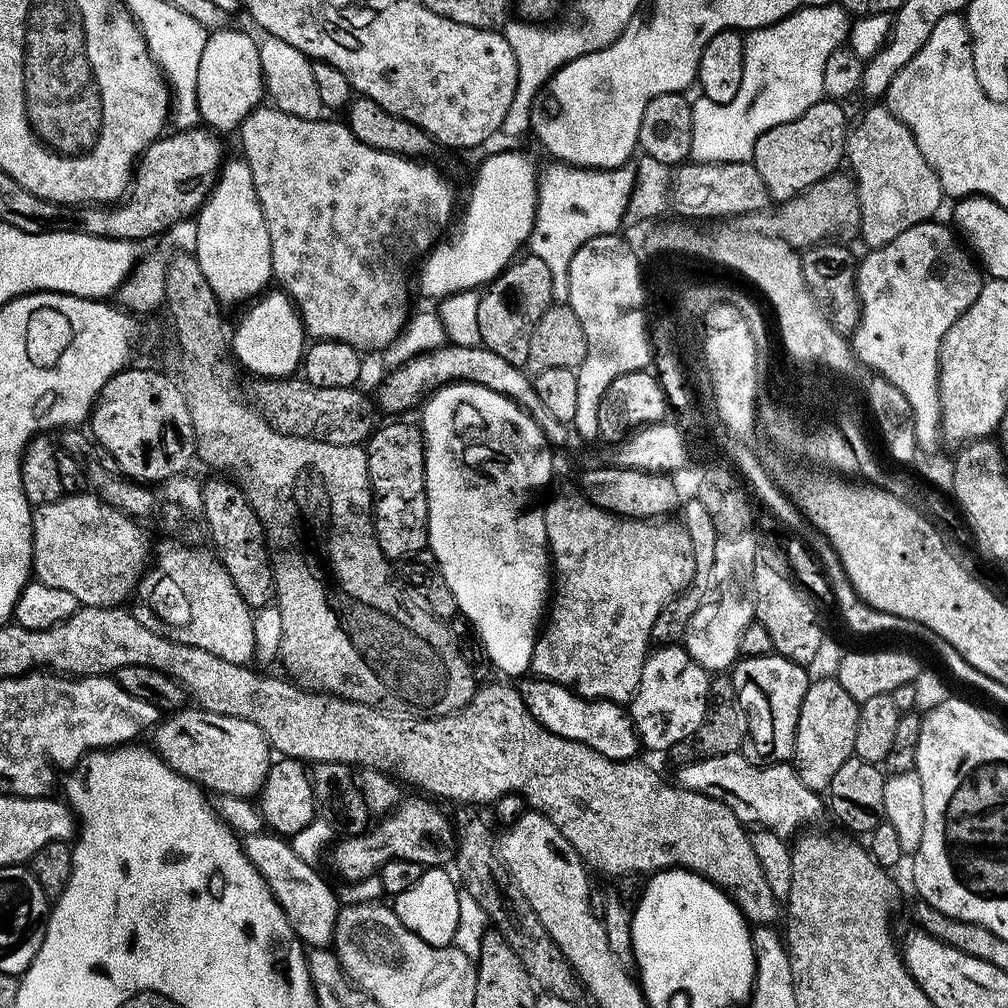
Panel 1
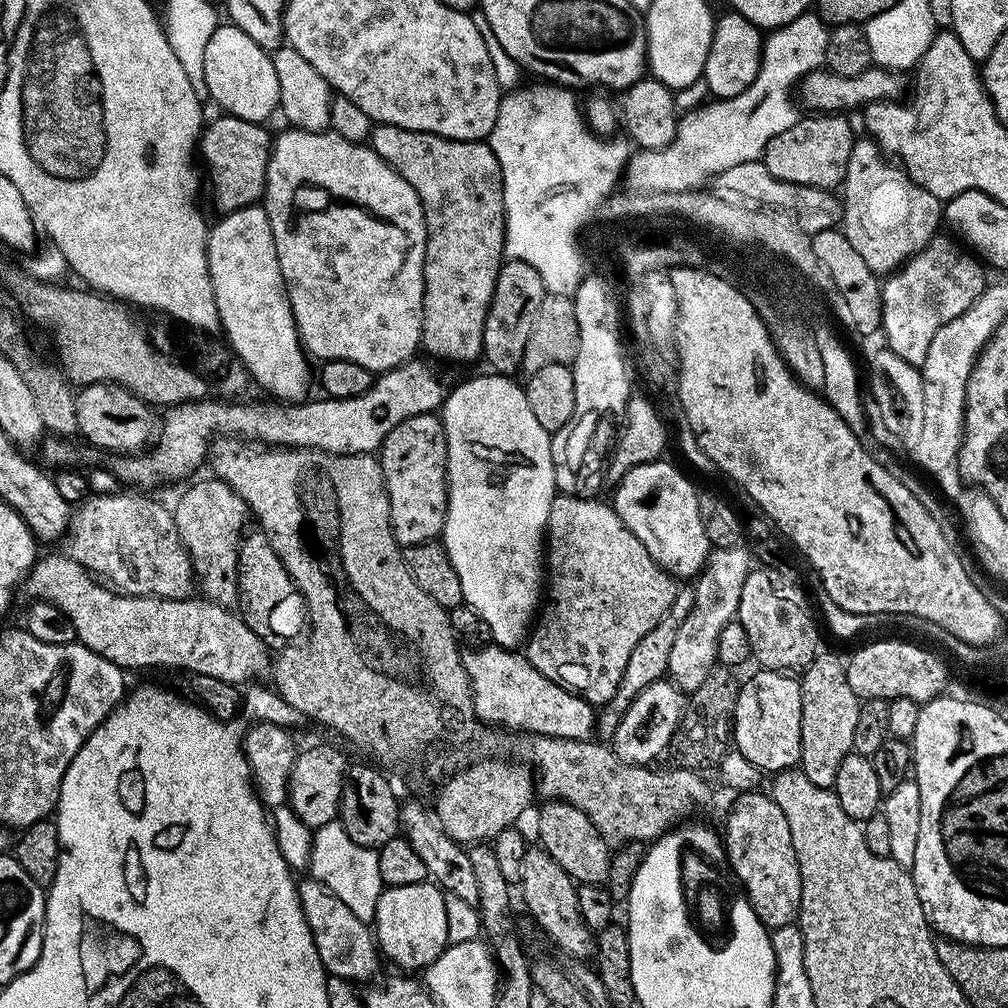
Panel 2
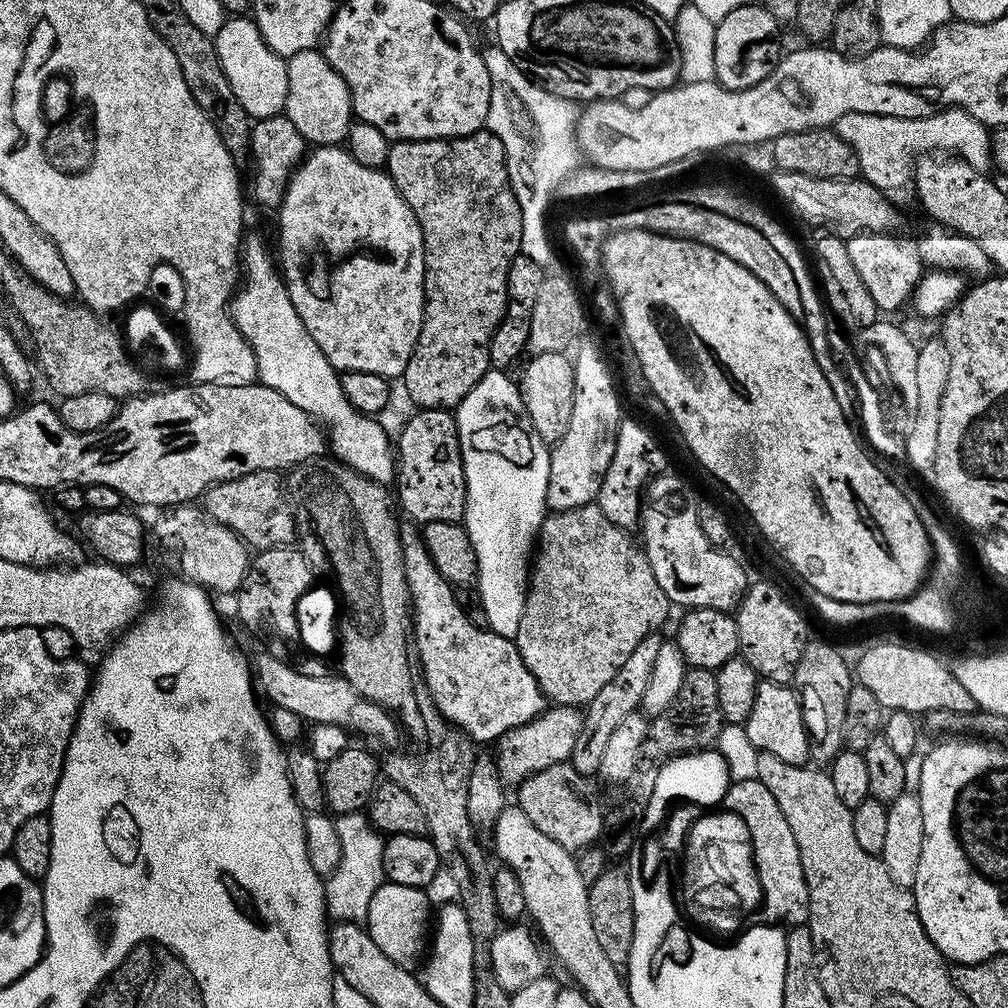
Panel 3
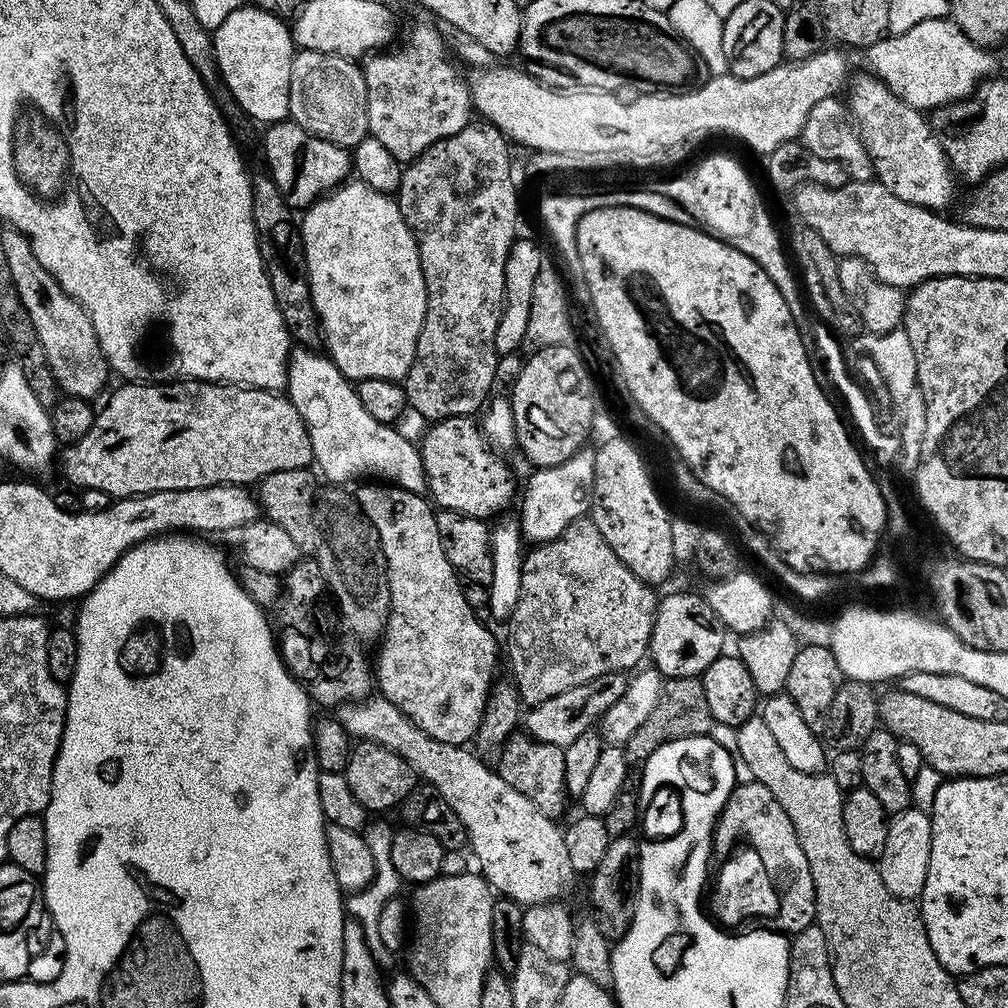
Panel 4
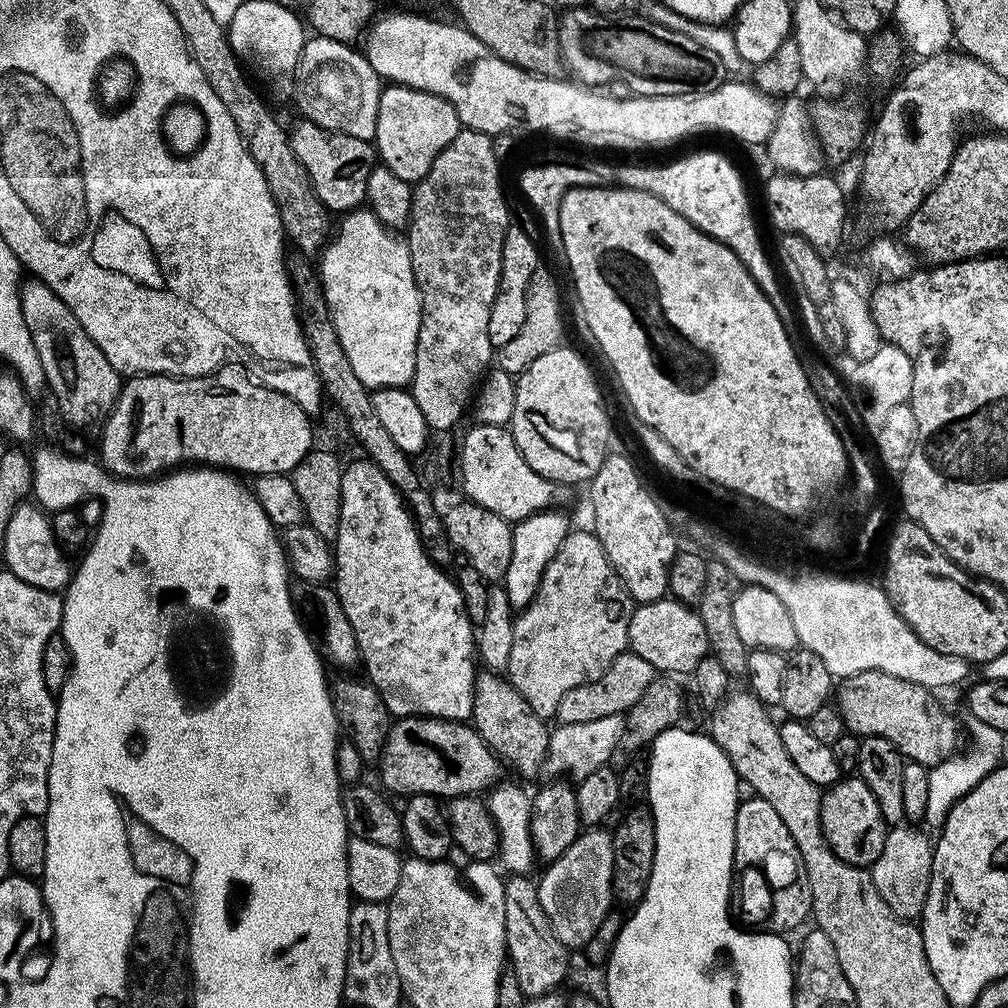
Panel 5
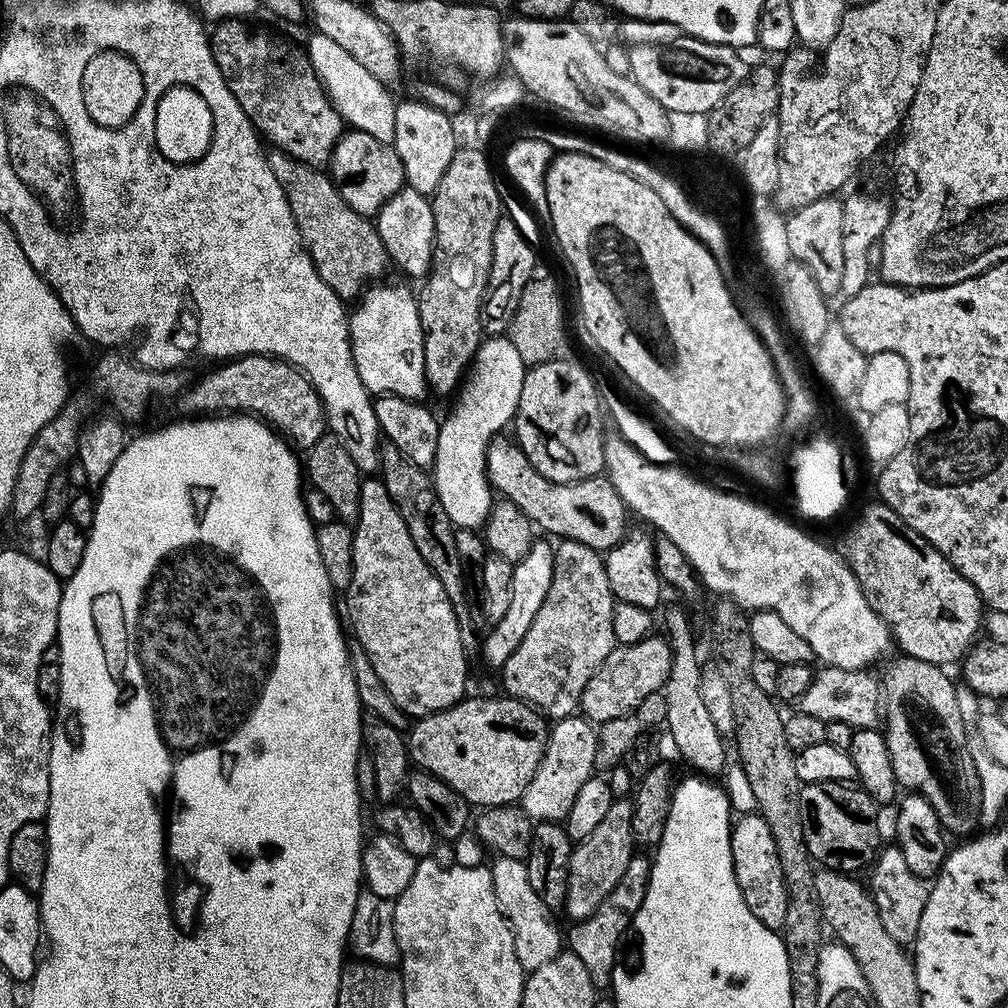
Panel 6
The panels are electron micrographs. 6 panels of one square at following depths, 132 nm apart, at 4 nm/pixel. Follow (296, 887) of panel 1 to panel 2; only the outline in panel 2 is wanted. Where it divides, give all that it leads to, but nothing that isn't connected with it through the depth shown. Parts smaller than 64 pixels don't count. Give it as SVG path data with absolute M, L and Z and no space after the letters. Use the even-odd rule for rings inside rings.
M301 879L297 888L302 914L306 918L306 926L310 926L312 931L314 946L324 963L325 973L341 976L347 982L370 979L379 970L381 960L373 929L356 918L345 903L316 879Z

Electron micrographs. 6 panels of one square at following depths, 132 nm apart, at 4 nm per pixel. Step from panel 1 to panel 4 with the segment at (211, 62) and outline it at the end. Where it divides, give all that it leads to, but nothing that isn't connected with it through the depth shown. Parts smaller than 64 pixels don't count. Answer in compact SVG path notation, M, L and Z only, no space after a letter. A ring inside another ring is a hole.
M242 6L238 10L234 10L234 14L228 15L226 22L222 22L222 26L218 26L212 32L212 53L216 55L216 71L220 74L223 87L227 88L232 99L236 101L236 105L240 107L241 113L246 117L253 116L260 123L260 126L276 124L279 120L289 119L288 111L290 110L290 66L292 59L296 56L298 49L292 39L291 27L281 17L270 14L261 8L251 6Z

